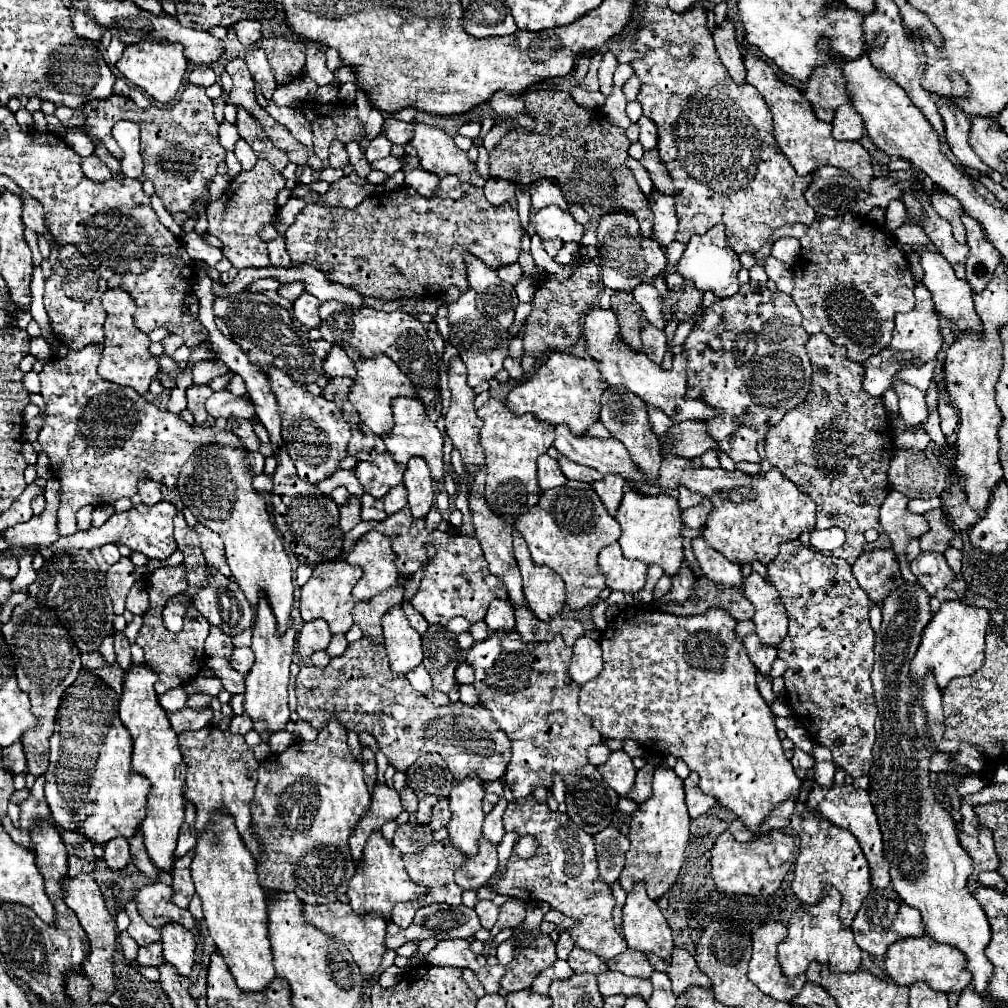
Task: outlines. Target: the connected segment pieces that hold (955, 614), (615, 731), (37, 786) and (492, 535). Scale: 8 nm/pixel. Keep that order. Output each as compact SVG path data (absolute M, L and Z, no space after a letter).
M947 600L941 604L939 612L933 616L929 626L923 632L921 646L911 662L911 680L921 682L925 674L931 670L937 678L939 688L945 688L951 678L973 674L983 664L983 648L985 648L985 634L991 622L991 614L987 608L969 606L961 600Z
M655 606L621 610L601 634L605 666L597 678L581 686L579 708L593 720L603 738L635 740L655 756L673 754L685 760L699 774L701 790L715 796L755 832L773 806L797 798L801 780L783 754L775 716L757 690L757 670L735 632L735 624L737 620L721 608L709 608L709 612L695 616L665 614Z
M39 776L35 780L35 784L29 788L29 796L19 804L21 808L21 826L25 830L31 828L31 824L35 824L37 820L41 818L49 818L49 810L47 810L47 802L43 798L43 784L45 784L45 778Z
M479 466L479 474L475 474L475 478L471 478L471 482L469 482L469 508L471 508L471 514L473 514L475 538L479 540L481 548L483 548L483 554L485 554L485 560L489 562L491 574L499 576L507 584L509 600L513 604L521 604L521 602L525 602L525 596L523 596L523 590L521 590L521 574L519 574L517 562L513 558L513 546L511 546L511 528L513 526L507 524L505 520L501 520L499 516L495 516L489 510L489 506L485 502L485 496L483 496L483 488L485 488L485 468Z

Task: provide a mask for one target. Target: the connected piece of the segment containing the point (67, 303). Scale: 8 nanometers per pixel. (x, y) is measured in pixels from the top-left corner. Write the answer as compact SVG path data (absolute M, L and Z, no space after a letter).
M67 244L59 248L53 274L45 282L45 310L57 340L69 350L79 350L87 344L103 344L103 322L107 312L101 306L101 294L105 290L107 282L75 246Z

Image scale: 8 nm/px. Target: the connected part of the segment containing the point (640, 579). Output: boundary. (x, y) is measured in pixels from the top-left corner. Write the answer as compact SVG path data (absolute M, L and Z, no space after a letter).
M613 542L599 552L599 568L607 576L609 590L621 590L621 592L635 594L645 586L649 566L645 562L627 560L621 554L619 542Z

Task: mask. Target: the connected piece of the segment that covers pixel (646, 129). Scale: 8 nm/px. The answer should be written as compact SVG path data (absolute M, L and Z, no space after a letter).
M641 116L639 118L639 128L641 128L641 134L639 134L639 142L643 144L645 150L651 150L657 146L657 128L653 126L653 122L647 118L647 116Z

